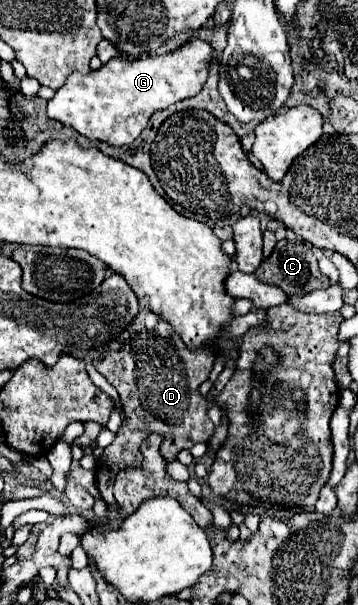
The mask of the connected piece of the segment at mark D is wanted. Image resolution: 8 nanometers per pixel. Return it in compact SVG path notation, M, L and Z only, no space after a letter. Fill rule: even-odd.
M159 320L153 330L139 330L129 344L121 346L121 350L93 360L99 374L103 374L119 392L123 412L127 416L127 422L117 430L115 440L103 450L95 470L97 488L107 504L115 502L113 482L117 472L131 466L131 462L139 462L139 444L151 432L167 434L161 446L161 454L167 458L167 462L177 460L181 450L189 450L197 442L209 442L215 426L207 416L207 400L201 396L199 386L209 378L213 362L215 352L209 346L189 350L181 336L177 336L173 326L169 326L165 320ZM125 452L129 454L129 460L125 460Z

